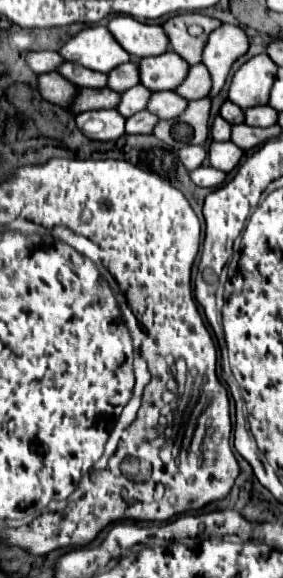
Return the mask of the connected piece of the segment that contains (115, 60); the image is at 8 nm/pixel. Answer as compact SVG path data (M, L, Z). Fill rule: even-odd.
M104 26L82 30L60 50L60 54L68 62L76 62L98 72L110 72L130 60L130 54L114 42L114 36Z

